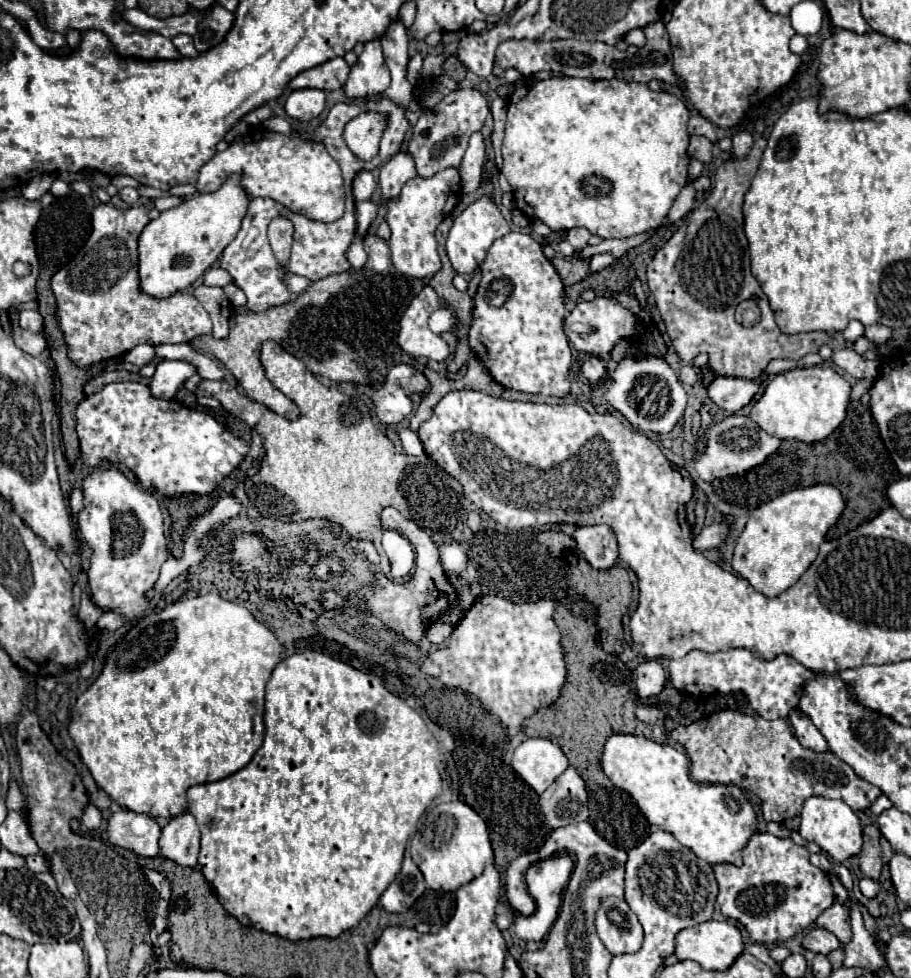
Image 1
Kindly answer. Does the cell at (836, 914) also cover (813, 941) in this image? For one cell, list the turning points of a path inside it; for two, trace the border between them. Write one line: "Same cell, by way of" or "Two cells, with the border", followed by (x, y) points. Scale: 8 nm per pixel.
Two cells, with the border (813, 926), (833, 933), (842, 943), (843, 947)

